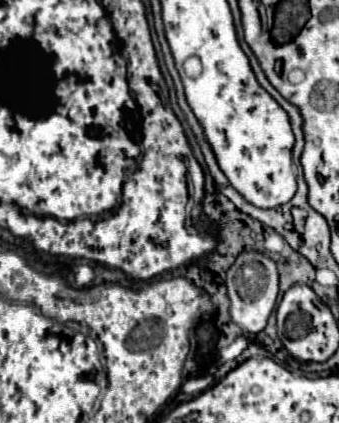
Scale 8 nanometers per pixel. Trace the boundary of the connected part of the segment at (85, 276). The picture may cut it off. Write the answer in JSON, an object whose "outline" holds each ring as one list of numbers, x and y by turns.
{"outline":[[90,265,77,266,77,287,87,286,94,279,94,268]]}

